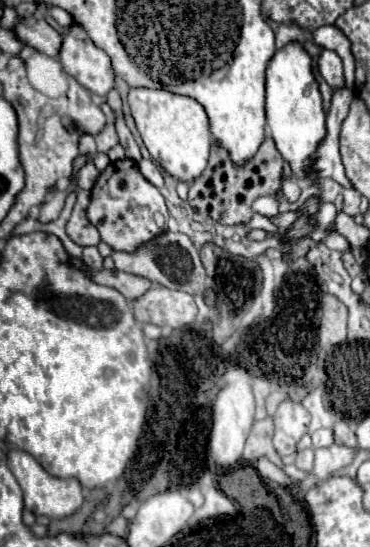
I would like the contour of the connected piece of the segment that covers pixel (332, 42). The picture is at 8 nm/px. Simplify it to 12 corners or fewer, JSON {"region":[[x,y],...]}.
{"region":[[336,25],[320,27],[314,41],[342,57],[346,87],[354,93],[354,55]]}

